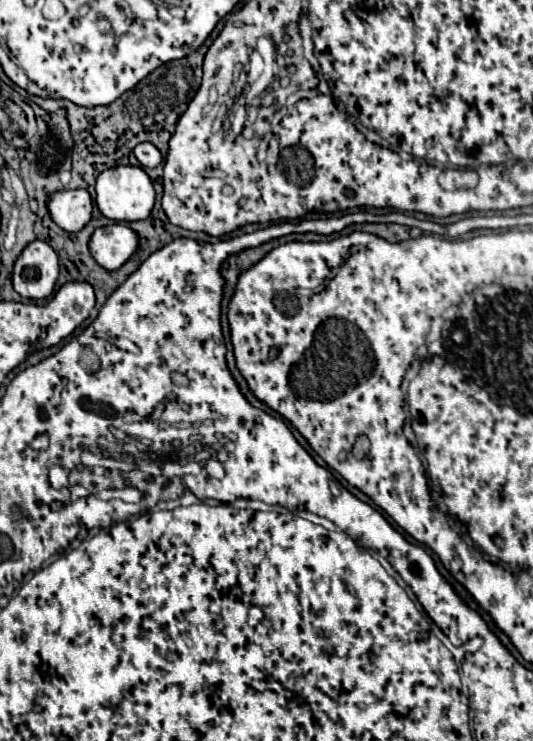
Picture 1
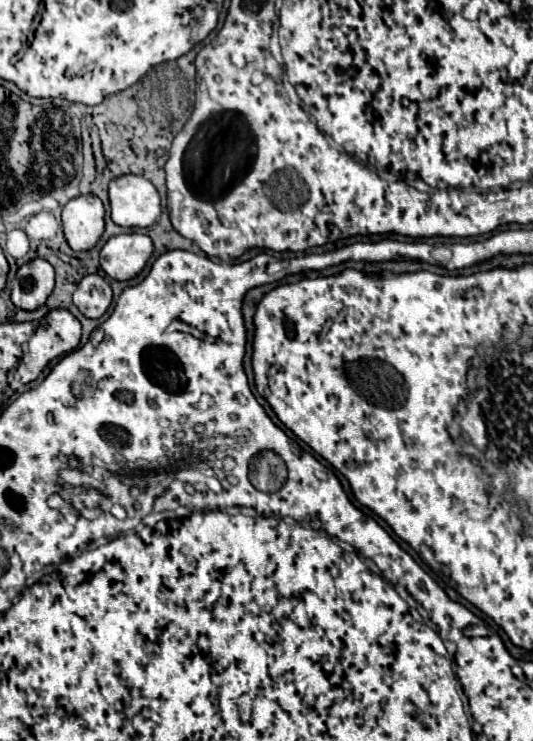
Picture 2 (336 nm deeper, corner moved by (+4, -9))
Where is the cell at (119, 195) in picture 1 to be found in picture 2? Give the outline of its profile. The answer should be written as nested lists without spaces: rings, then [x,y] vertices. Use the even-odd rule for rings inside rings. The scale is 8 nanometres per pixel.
[[[122,175],[110,183],[112,221],[122,227],[150,227],[160,219],[160,195],[140,175]]]

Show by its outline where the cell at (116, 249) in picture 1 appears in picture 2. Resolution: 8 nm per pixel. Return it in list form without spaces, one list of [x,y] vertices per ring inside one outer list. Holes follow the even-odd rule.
[[[142,233],[114,235],[100,251],[100,265],[108,277],[118,281],[134,279],[144,271],[154,253],[152,239]]]

